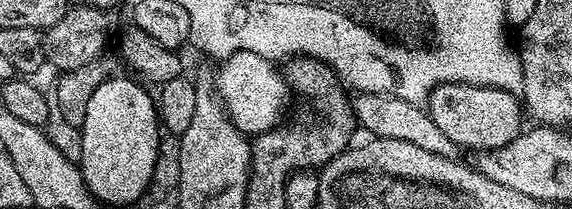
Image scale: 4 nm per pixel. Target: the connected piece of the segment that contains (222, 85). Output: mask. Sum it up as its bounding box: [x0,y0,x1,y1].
[215,51,291,135]

